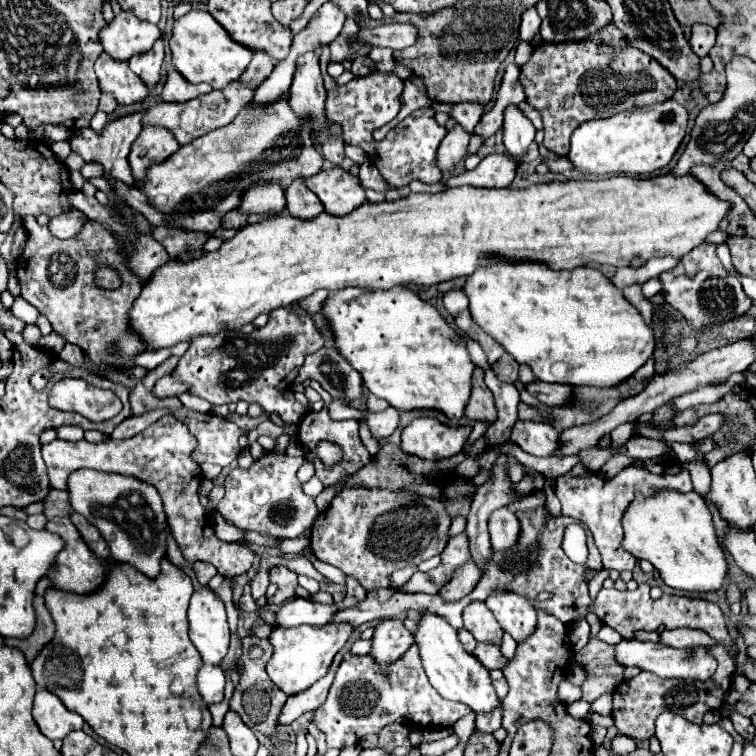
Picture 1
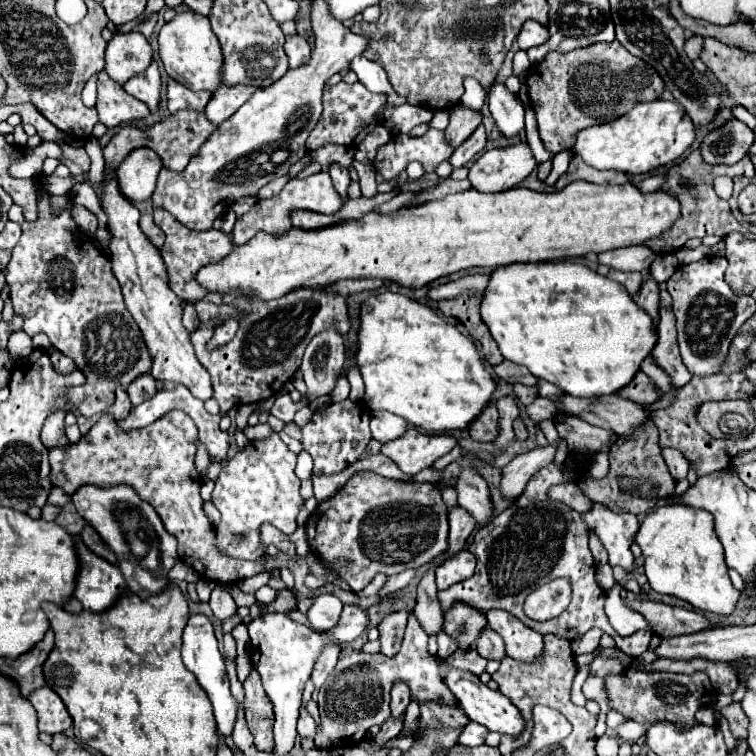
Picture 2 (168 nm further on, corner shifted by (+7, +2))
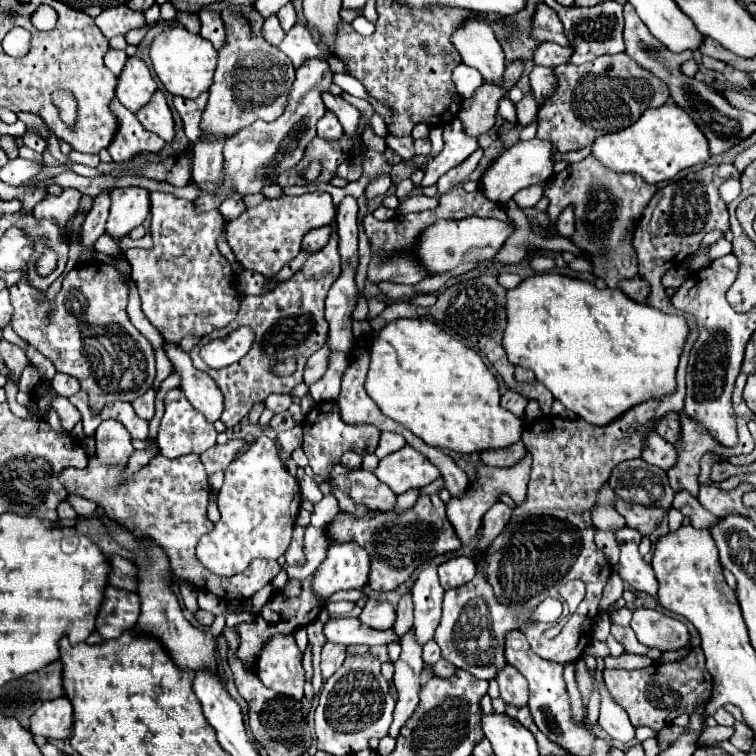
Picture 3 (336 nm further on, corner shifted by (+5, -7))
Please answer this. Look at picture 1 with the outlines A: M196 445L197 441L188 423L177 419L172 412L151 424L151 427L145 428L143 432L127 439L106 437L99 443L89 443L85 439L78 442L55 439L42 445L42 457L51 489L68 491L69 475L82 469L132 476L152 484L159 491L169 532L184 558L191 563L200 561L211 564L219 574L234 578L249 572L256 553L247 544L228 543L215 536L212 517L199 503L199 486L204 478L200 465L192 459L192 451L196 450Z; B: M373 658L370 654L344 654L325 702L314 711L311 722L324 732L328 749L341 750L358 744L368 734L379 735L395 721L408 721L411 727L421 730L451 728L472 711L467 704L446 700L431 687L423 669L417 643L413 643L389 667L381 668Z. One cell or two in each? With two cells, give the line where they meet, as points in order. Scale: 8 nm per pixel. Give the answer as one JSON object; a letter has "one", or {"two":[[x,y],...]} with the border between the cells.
{"A":"one","B":"one"}

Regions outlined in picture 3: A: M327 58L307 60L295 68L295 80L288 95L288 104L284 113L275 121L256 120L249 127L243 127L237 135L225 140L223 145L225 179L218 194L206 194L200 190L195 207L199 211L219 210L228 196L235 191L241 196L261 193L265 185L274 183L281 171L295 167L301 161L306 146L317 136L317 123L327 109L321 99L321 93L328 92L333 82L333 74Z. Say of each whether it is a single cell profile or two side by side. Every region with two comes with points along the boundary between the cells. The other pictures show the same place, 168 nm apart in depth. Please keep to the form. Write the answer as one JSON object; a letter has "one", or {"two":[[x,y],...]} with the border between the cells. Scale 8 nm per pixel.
{"A":"one"}

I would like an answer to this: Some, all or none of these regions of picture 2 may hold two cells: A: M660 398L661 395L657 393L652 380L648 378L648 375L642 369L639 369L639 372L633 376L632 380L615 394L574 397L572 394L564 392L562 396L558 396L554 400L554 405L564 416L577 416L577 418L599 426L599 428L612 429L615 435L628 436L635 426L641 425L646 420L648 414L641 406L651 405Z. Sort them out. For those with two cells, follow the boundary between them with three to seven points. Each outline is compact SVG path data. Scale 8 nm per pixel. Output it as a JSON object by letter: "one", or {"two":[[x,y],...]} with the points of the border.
{"A":{"two":[[616,394],[629,399],[641,405]]}}

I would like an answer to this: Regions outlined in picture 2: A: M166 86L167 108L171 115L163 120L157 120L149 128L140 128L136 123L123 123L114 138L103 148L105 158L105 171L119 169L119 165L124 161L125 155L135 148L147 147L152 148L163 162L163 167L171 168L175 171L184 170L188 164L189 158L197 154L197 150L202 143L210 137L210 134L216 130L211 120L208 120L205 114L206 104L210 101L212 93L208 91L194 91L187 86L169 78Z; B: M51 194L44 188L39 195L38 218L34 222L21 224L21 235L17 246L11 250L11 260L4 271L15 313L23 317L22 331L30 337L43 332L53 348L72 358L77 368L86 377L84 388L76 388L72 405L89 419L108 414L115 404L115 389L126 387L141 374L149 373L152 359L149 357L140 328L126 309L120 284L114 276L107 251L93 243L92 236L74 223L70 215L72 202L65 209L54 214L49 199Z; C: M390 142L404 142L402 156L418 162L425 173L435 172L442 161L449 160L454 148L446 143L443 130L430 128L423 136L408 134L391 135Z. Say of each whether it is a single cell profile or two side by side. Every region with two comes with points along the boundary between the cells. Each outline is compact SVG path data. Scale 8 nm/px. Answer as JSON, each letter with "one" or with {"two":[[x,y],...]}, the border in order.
{"A":{"two":[[204,109],[178,109],[171,114]]},"B":"one","C":"one"}

